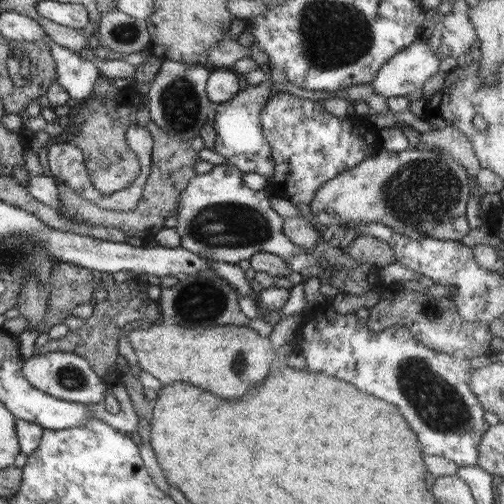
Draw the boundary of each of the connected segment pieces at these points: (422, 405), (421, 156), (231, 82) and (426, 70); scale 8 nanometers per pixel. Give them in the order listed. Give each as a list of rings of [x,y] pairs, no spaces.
[[[328,299],[322,305],[301,314],[301,317],[301,325],[292,342],[296,344],[295,353],[306,359],[304,370],[336,376],[366,394],[394,404],[417,436],[419,449],[423,454],[441,456],[462,468],[478,467],[481,438],[490,425],[484,421],[485,410],[470,388],[469,378],[473,368],[468,359],[430,350],[428,346],[418,342],[404,326],[390,326],[382,332],[372,332],[366,326],[367,323],[358,323],[356,314],[338,313]]]
[[[433,148],[408,149],[402,152],[390,152],[382,149],[366,157],[358,166],[342,171],[337,177],[323,182],[314,198],[309,202],[318,227],[336,224],[369,224],[376,222],[388,226],[394,232],[406,238],[422,237],[442,239],[443,241],[461,241],[464,234],[454,229],[454,218],[464,218],[470,195],[469,174],[467,170],[447,154]]]
[[[211,69],[205,89],[212,104],[226,102],[235,97],[243,87],[243,77],[234,70]]]
[[[419,38],[404,50],[398,51],[380,67],[377,77],[371,82],[372,88],[386,100],[395,96],[413,96],[418,94],[422,85],[439,71],[438,64],[439,56],[430,49],[426,41]]]

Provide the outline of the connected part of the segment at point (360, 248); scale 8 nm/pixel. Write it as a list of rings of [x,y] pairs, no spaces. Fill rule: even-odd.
[[[370,235],[356,237],[345,250],[353,259],[376,265],[378,268],[396,262],[394,249],[387,242]]]

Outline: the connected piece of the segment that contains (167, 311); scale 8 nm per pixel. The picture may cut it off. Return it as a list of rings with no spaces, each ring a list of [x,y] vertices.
[[[188,274],[179,277],[176,285],[162,287],[162,297],[158,299],[161,308],[160,322],[180,324],[186,328],[209,328],[217,325],[249,327],[250,318],[240,311],[237,290],[230,286],[220,275],[200,276]]]

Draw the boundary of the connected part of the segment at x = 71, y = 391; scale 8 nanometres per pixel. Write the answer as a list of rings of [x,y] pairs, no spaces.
[[[52,351],[49,354],[33,355],[22,365],[22,376],[38,390],[54,398],[82,405],[97,406],[103,403],[109,390],[108,386],[92,371],[91,365],[82,356]]]

